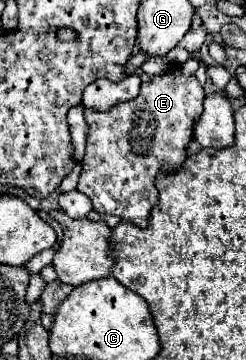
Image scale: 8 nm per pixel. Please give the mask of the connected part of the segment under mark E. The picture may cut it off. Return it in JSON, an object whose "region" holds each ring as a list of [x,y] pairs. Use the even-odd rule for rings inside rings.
{"region":[[[174,66],[168,72],[154,76],[150,84],[142,84],[140,96],[136,100],[114,104],[106,112],[86,110],[86,122],[90,126],[90,132],[76,190],[92,200],[92,208],[96,212],[114,214],[124,222],[130,222],[138,228],[146,228],[150,210],[156,206],[154,180],[160,172],[176,172],[188,158],[186,148],[192,140],[194,122],[200,118],[202,100],[204,88],[200,86],[200,82],[194,76],[184,76],[180,68]]]}

